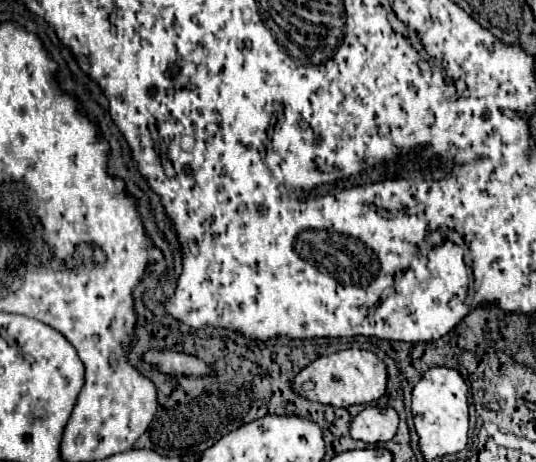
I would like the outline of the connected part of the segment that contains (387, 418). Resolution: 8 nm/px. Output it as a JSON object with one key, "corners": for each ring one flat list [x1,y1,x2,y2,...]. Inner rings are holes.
{"corners":[[367,406,351,422,351,436,355,440,377,444,395,436,399,426,399,414,391,406]]}

